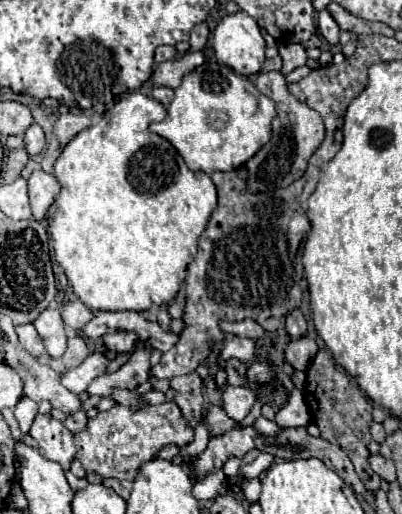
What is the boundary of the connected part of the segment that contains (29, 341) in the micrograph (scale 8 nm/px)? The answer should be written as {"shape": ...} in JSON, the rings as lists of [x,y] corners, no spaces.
{"shape":[[[30,323],[16,327],[16,333],[18,333],[18,339],[20,339],[20,345],[22,345],[30,355],[38,357],[38,355],[44,353],[42,339],[38,339],[38,333],[36,333],[36,329],[34,329]]]}

